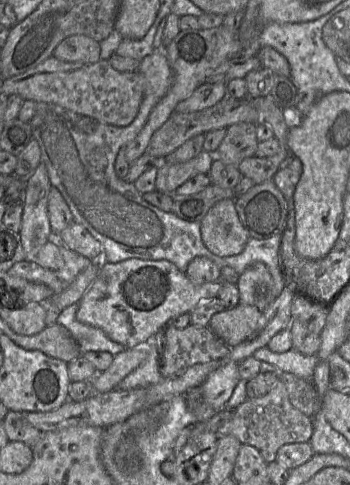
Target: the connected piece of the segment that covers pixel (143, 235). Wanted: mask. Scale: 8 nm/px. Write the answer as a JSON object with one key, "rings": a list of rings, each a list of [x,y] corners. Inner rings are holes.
{"rings":[[[154,51],[144,57],[138,71],[146,79],[145,95],[139,112],[128,126],[115,126],[94,121],[92,132],[84,132],[76,126],[80,115],[59,105],[37,102],[30,122],[33,138],[41,149],[41,160],[48,170],[50,183],[66,200],[75,222],[84,226],[102,245],[102,259],[117,263],[126,259],[168,260],[186,273],[189,263],[198,256],[212,260],[219,268],[232,267],[238,275],[255,262],[262,262],[274,281],[274,297],[285,287],[281,275],[277,246],[278,234],[267,239],[249,238],[244,250],[234,256],[219,257],[210,252],[201,236],[200,222],[190,222],[174,212],[165,212],[148,203],[133,183],[116,174],[115,162],[119,150],[132,142],[148,121],[155,105],[166,95],[173,81],[173,72],[166,52]]]}

